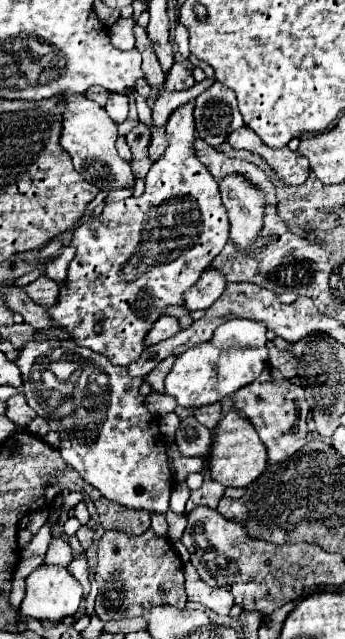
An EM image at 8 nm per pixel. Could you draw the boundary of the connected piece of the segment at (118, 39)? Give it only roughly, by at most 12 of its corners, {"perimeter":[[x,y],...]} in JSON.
{"perimeter":[[118,18],[110,28],[116,48],[134,48],[134,20]]}

